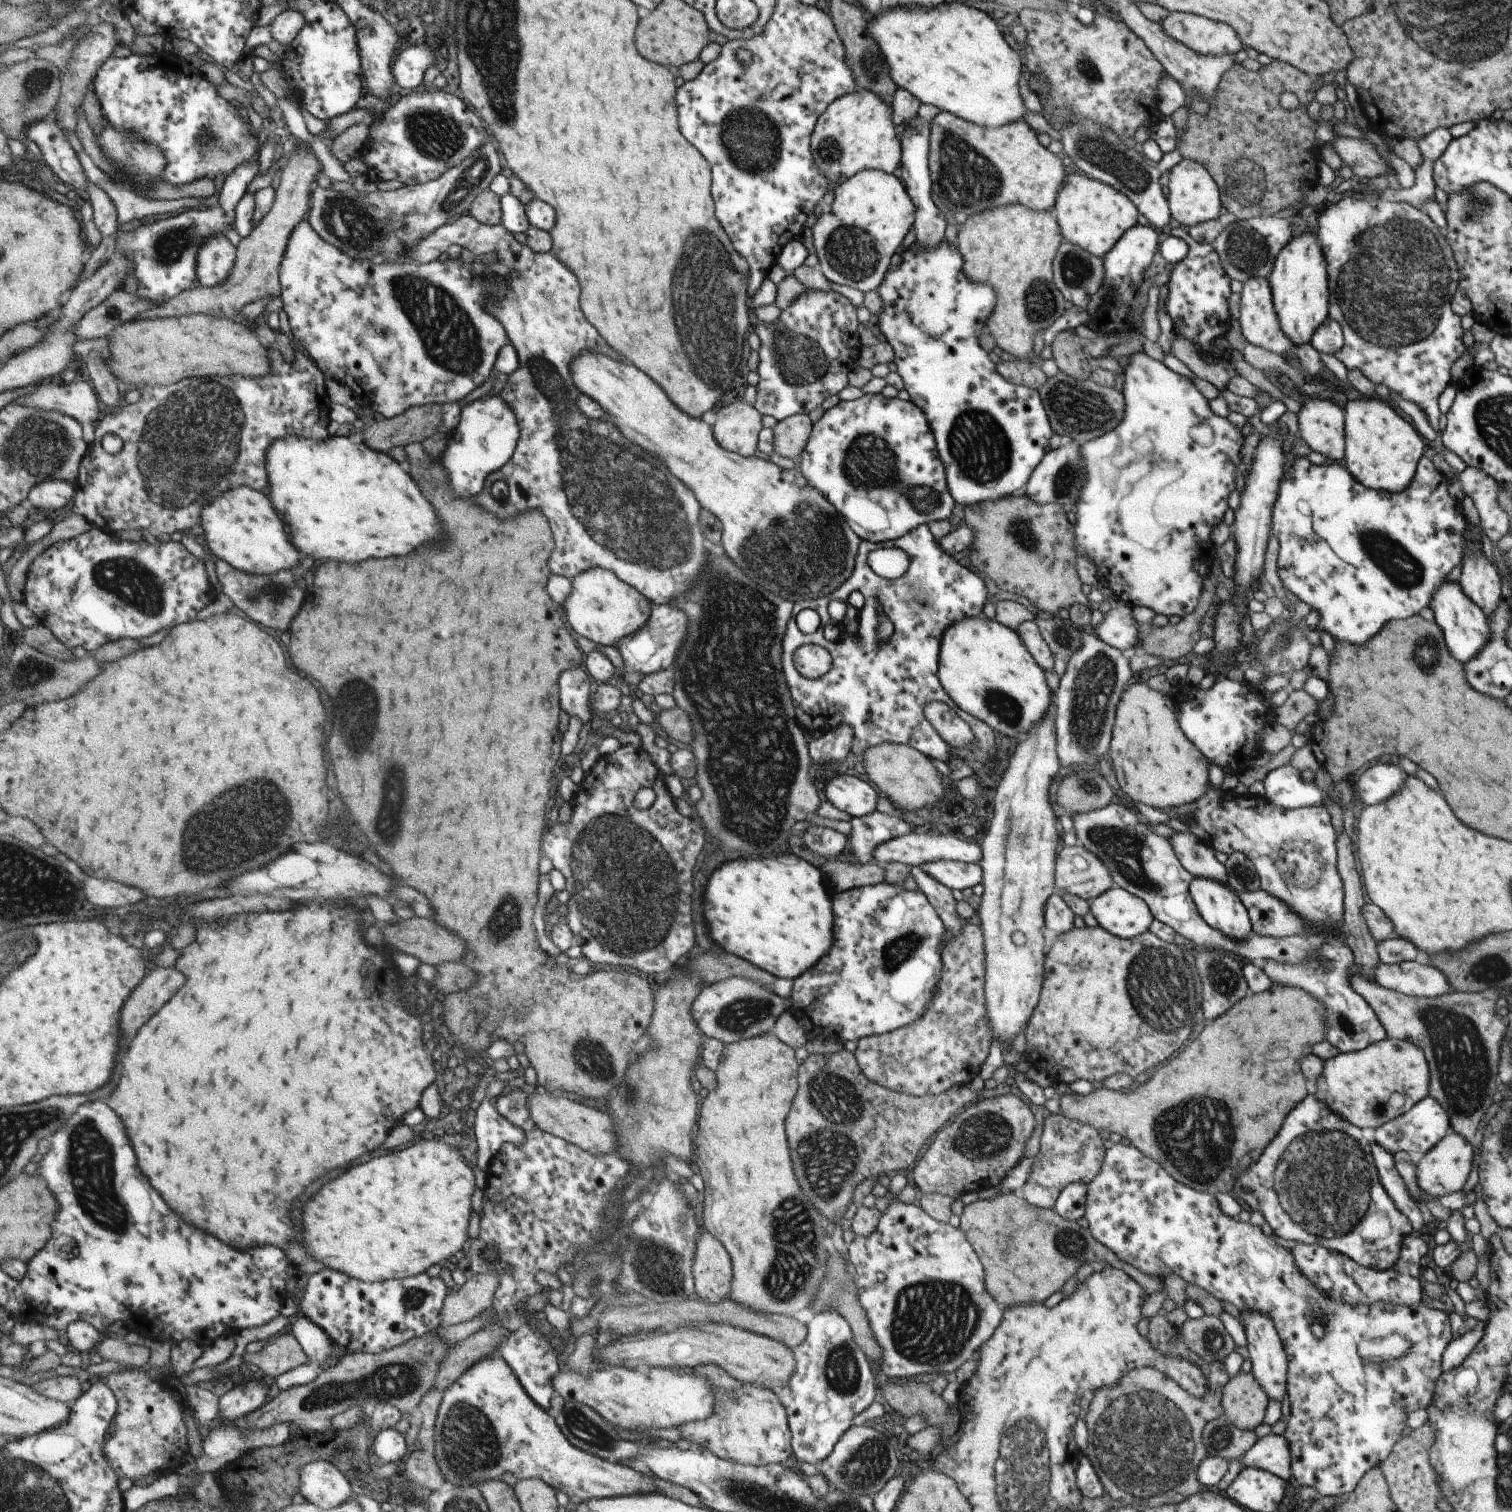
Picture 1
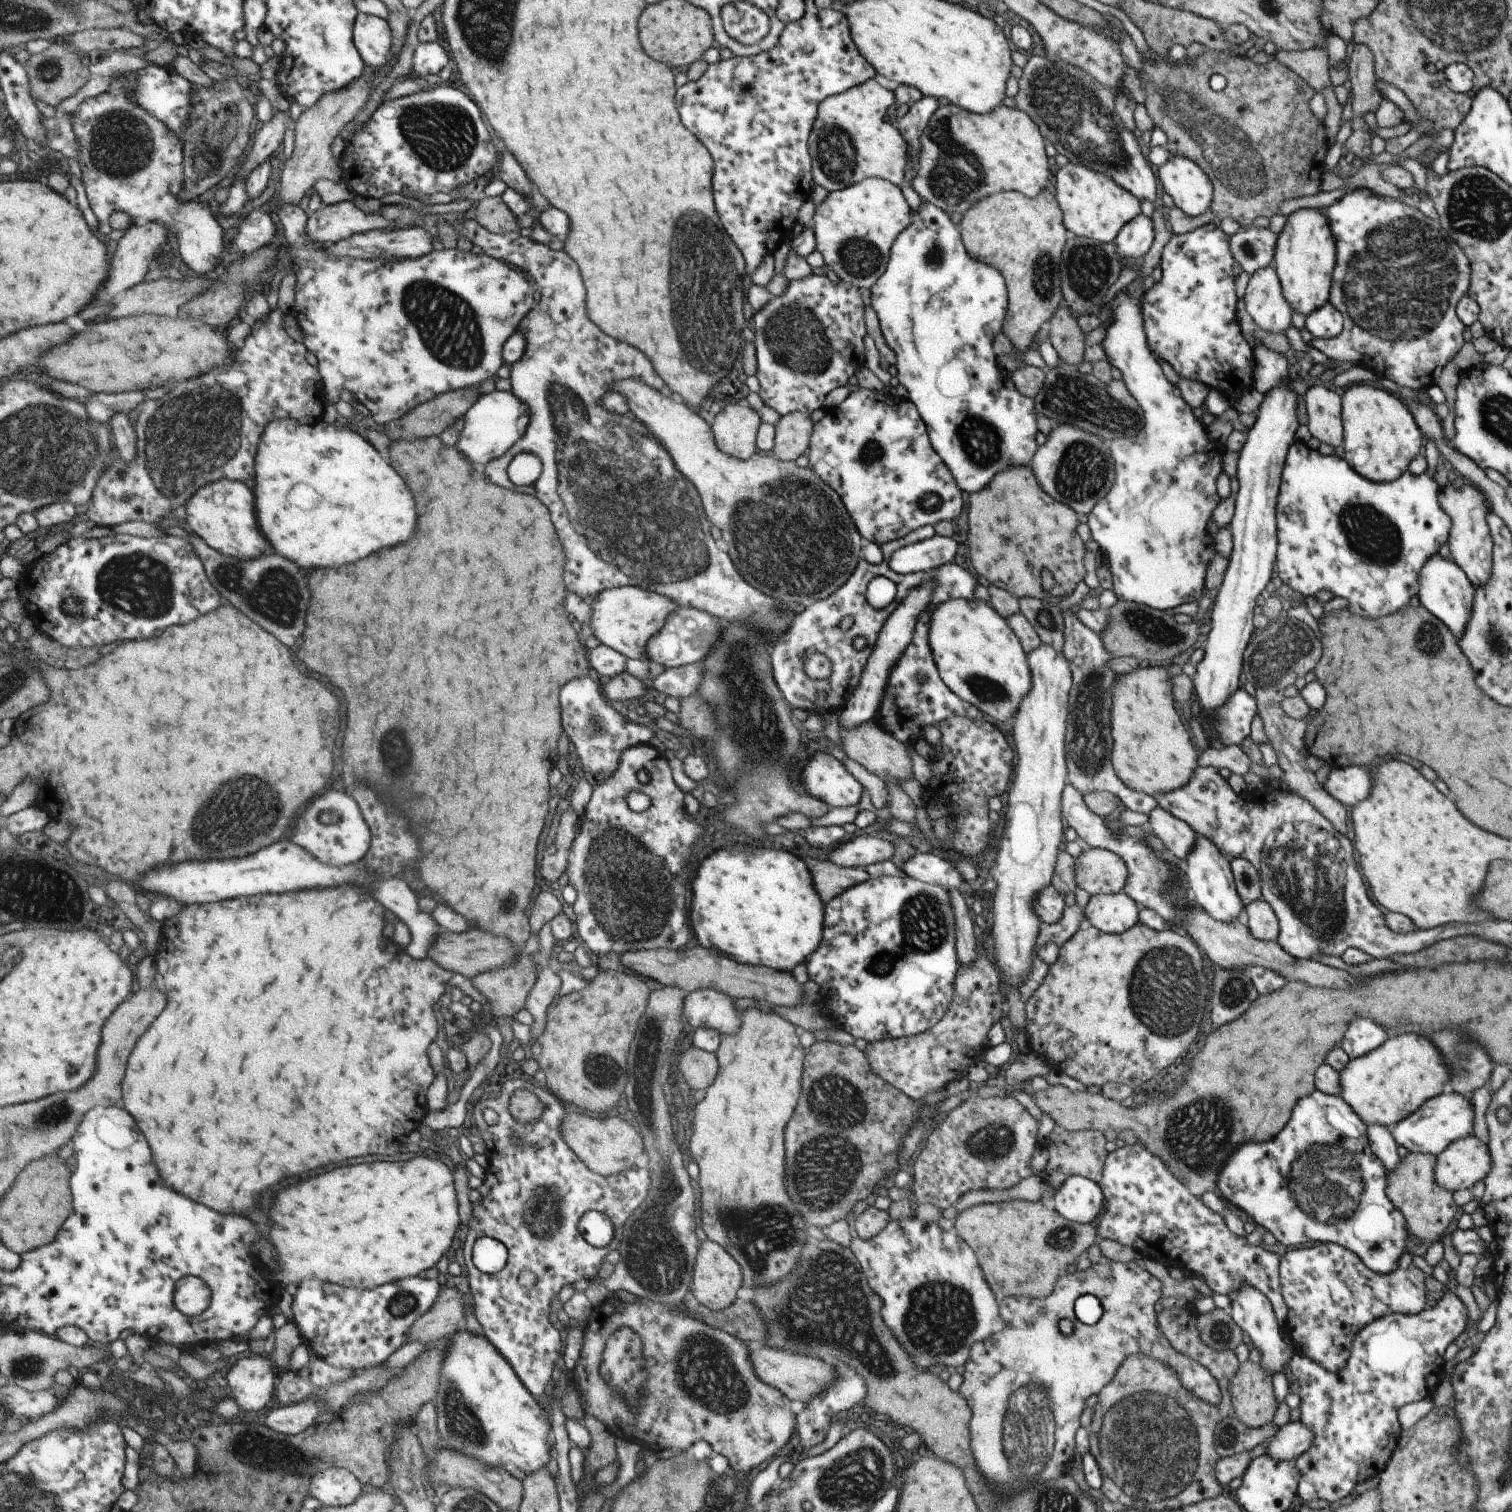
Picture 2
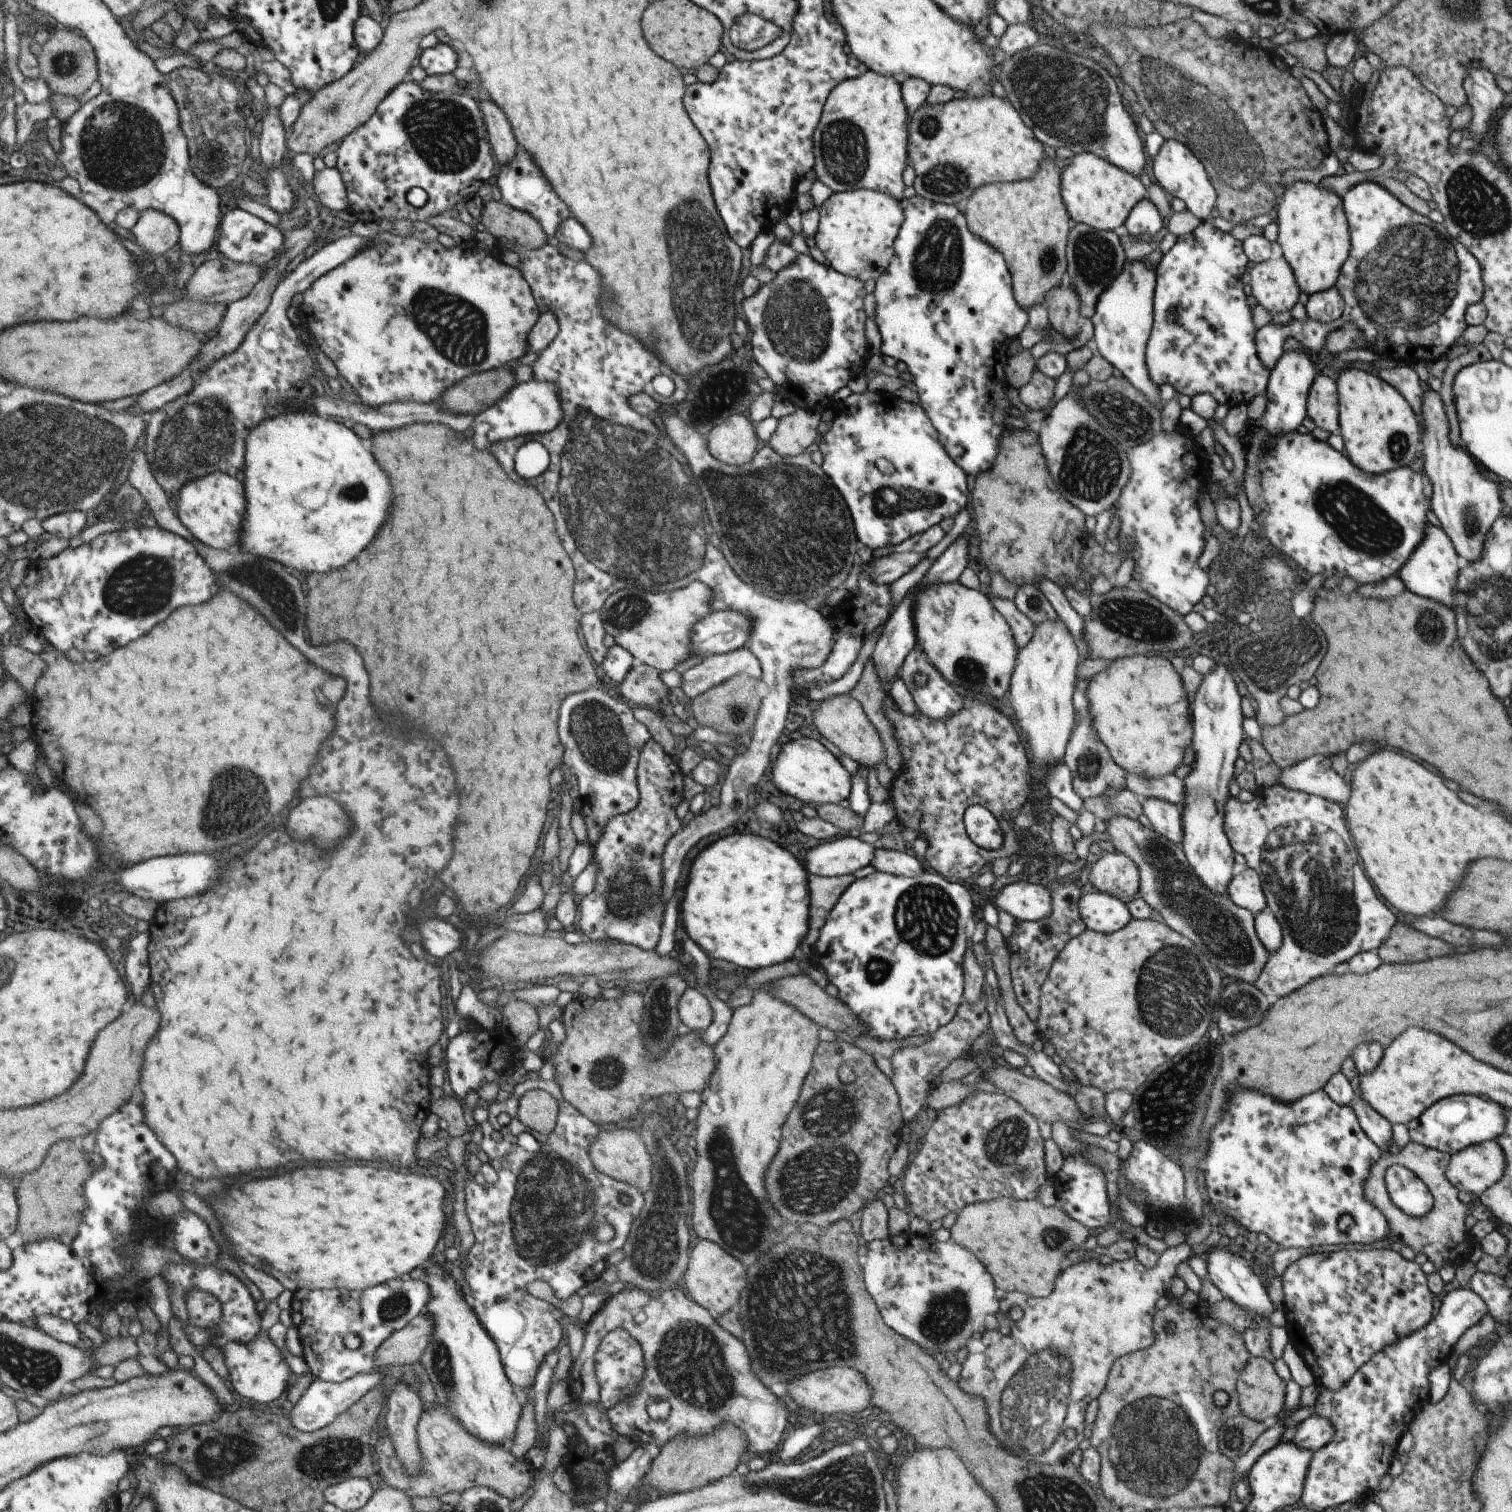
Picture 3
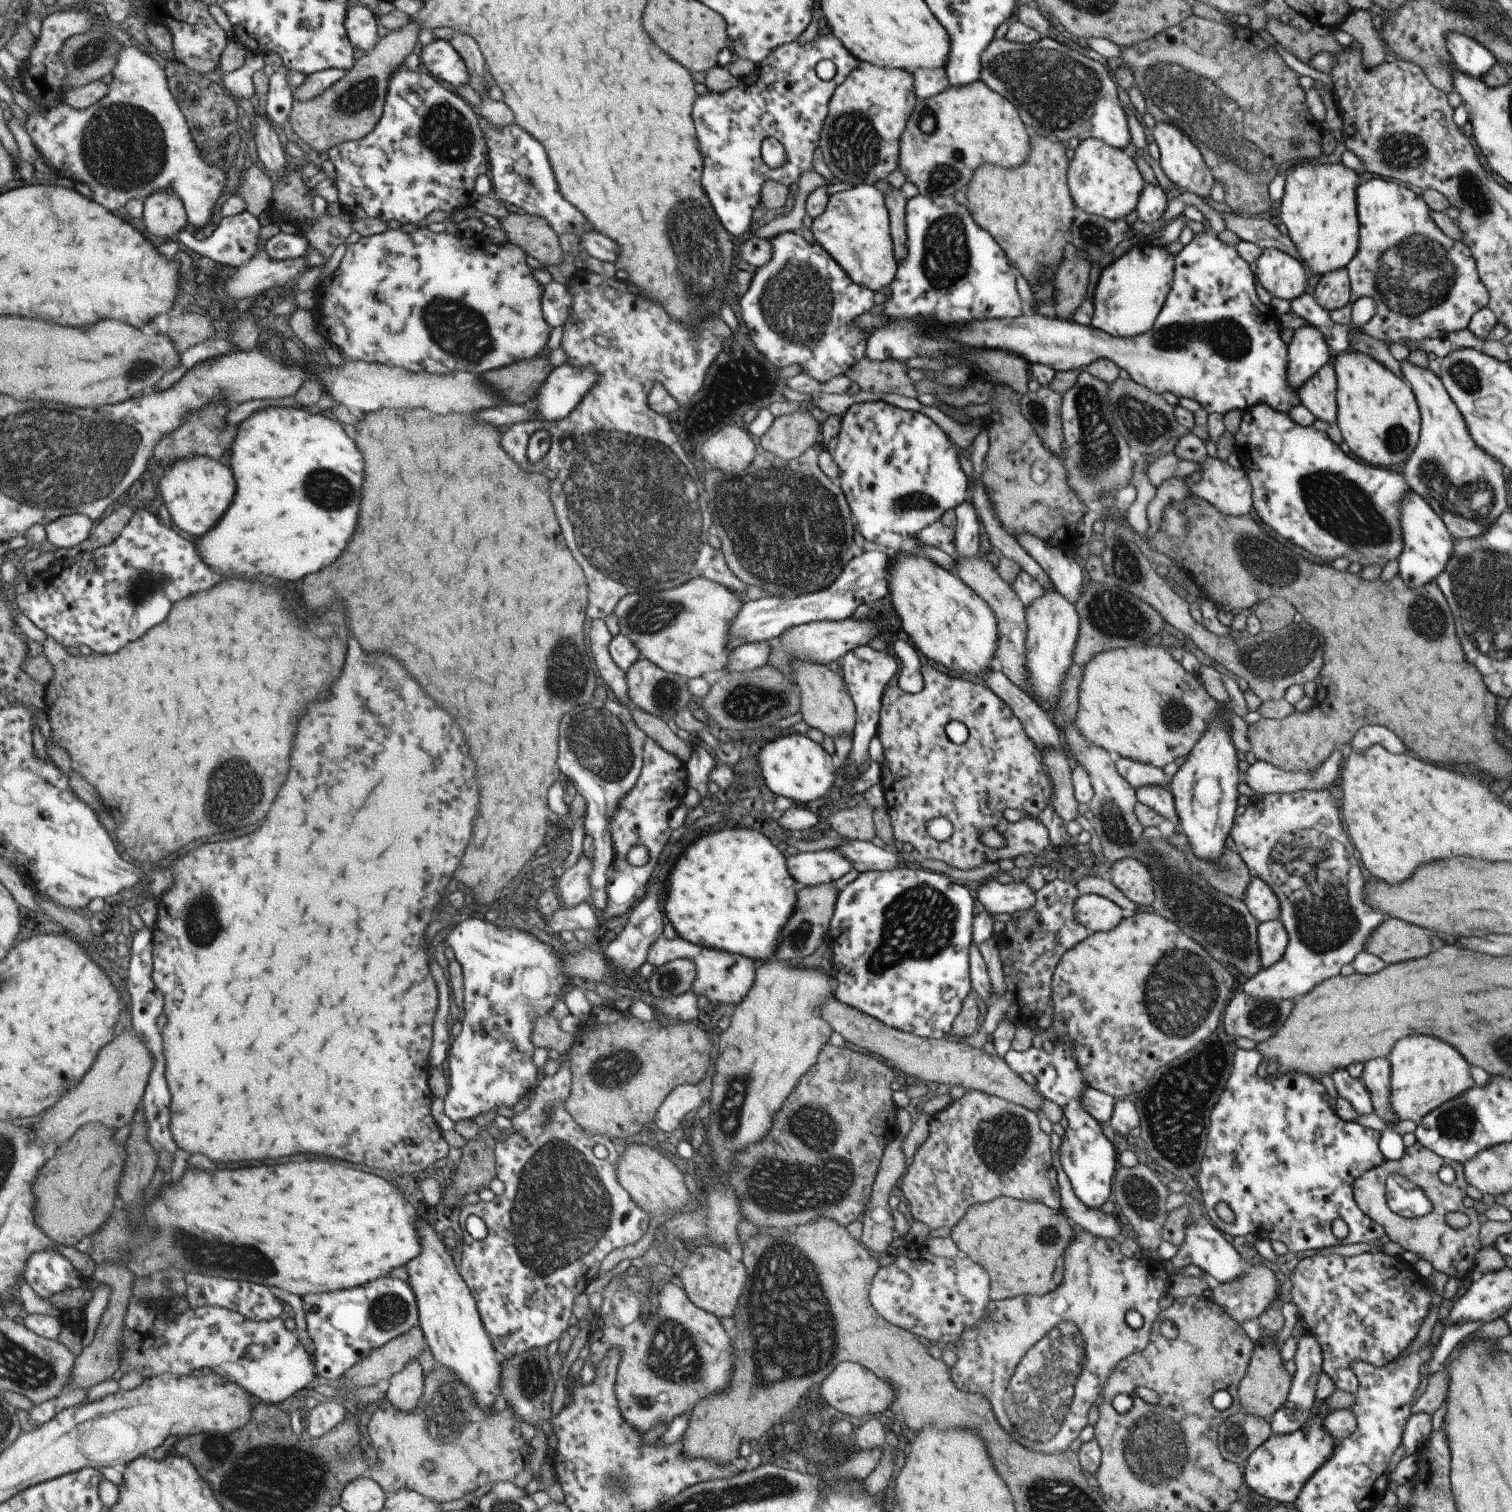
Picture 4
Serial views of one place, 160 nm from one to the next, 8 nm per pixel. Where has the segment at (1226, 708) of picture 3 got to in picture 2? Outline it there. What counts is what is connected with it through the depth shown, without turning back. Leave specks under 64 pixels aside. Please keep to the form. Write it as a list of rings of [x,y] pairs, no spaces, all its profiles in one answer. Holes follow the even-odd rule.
[[[1288,376],[1284,377],[1275,386],[1272,386],[1264,395],[1258,409],[1255,412],[1255,421],[1251,428],[1246,432],[1246,439],[1238,452],[1236,477],[1238,480],[1238,489],[1234,500],[1234,511],[1228,527],[1232,536],[1232,549],[1228,556],[1228,565],[1226,566],[1222,583],[1218,588],[1216,598],[1211,608],[1211,629],[1207,633],[1205,640],[1204,653],[1202,659],[1196,664],[1195,672],[1192,676],[1192,689],[1195,690],[1193,697],[1197,697],[1199,707],[1202,710],[1202,721],[1200,727],[1208,742],[1208,746],[1221,748],[1216,739],[1214,731],[1214,718],[1216,709],[1220,707],[1234,693],[1239,686],[1238,676],[1241,672],[1241,654],[1245,645],[1251,638],[1252,630],[1251,616],[1257,611],[1255,598],[1264,594],[1264,588],[1267,582],[1271,580],[1273,572],[1275,553],[1276,553],[1276,522],[1275,522],[1275,503],[1280,487],[1281,471],[1286,459],[1289,445],[1294,441],[1293,434],[1298,427],[1297,418],[1295,417],[1295,408],[1297,408],[1297,394],[1289,388],[1287,383],[1291,382]],[[1196,835],[1190,853],[1183,860],[1183,873],[1191,899],[1212,919],[1228,923],[1230,920],[1243,917],[1244,904],[1237,896],[1230,860],[1204,836]]]

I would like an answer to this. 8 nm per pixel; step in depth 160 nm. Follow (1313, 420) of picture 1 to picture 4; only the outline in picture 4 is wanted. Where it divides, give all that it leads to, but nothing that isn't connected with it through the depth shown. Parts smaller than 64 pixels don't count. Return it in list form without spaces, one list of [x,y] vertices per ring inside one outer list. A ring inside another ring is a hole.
[[[1328,362],[1300,386],[1299,404],[1303,405],[1317,420],[1328,425],[1336,422],[1336,376]]]

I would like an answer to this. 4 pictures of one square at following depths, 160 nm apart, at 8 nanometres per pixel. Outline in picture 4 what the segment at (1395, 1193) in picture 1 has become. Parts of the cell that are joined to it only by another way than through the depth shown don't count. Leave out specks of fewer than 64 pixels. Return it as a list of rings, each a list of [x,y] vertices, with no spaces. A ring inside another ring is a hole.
[[[1346,1069],[1335,1070],[1328,1075],[1333,1081],[1337,1096],[1348,1100],[1358,1114],[1373,1112],[1366,1088],[1359,1080],[1353,1078]]]

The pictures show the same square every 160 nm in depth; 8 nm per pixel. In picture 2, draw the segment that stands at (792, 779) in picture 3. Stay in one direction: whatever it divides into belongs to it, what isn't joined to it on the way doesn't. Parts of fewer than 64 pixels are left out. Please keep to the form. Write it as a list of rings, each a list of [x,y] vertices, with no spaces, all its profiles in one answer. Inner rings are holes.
[[[823,751],[806,756],[799,781],[809,796],[822,800],[830,807],[856,805],[863,788],[839,761]]]

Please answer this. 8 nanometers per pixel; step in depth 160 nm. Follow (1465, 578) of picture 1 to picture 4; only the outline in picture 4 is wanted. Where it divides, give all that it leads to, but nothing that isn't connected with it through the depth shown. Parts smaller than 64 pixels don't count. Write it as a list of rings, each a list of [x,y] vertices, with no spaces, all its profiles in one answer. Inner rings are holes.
[[[1407,359],[1400,361],[1400,374],[1410,386],[1415,397],[1419,414],[1420,429],[1415,448],[1398,468],[1408,488],[1419,496],[1427,497],[1427,504],[1447,527],[1447,532],[1455,539],[1474,538],[1481,534],[1503,511],[1508,509],[1507,492],[1505,492],[1506,472],[1491,455],[1479,448],[1467,432],[1463,417],[1449,398],[1442,382],[1427,367],[1419,367],[1409,363]]]

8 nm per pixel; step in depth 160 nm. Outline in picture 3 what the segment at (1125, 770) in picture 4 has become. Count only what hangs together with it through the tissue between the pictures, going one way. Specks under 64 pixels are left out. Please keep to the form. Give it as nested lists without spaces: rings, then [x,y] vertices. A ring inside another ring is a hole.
[[[1126,774],[1125,787],[1142,800],[1157,798],[1157,800],[1180,806],[1186,795],[1183,780],[1179,780],[1174,774],[1167,774],[1161,778],[1145,778],[1145,776]]]

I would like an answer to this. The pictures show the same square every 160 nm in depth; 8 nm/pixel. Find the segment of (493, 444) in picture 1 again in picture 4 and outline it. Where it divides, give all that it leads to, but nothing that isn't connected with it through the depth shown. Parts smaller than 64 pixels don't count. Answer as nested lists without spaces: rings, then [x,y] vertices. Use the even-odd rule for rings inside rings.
[[[559,365],[549,375],[534,400],[538,419],[555,421],[573,411],[598,378],[591,367]]]

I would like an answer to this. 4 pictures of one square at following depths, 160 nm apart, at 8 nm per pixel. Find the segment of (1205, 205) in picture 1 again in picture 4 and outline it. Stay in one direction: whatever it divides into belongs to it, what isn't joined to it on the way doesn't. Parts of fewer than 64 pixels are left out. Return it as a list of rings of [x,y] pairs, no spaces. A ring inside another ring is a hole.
[[[1159,121],[1149,132],[1159,150],[1160,158],[1157,162],[1163,174],[1174,184],[1178,192],[1187,191],[1200,199],[1205,198],[1214,178],[1207,165],[1203,164],[1201,153],[1194,141],[1185,136],[1176,125],[1160,123]]]

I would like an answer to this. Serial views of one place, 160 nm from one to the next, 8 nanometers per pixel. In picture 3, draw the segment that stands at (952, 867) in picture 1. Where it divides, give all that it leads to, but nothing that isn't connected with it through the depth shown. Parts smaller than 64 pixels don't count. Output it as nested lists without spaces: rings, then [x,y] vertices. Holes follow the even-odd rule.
[[[879,844],[876,847],[875,858],[871,858],[871,862],[869,862],[869,866],[874,868],[876,872],[909,878],[915,878],[925,872],[919,857],[910,850],[898,852],[885,849]]]

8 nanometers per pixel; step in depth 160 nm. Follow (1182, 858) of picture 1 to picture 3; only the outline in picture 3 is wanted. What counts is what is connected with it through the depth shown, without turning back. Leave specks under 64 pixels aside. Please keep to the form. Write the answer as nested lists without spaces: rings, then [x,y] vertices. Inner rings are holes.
[[[1147,798],[1141,801],[1142,815],[1147,818],[1153,831],[1172,844],[1181,844],[1183,826],[1180,805],[1169,804],[1157,798]]]

